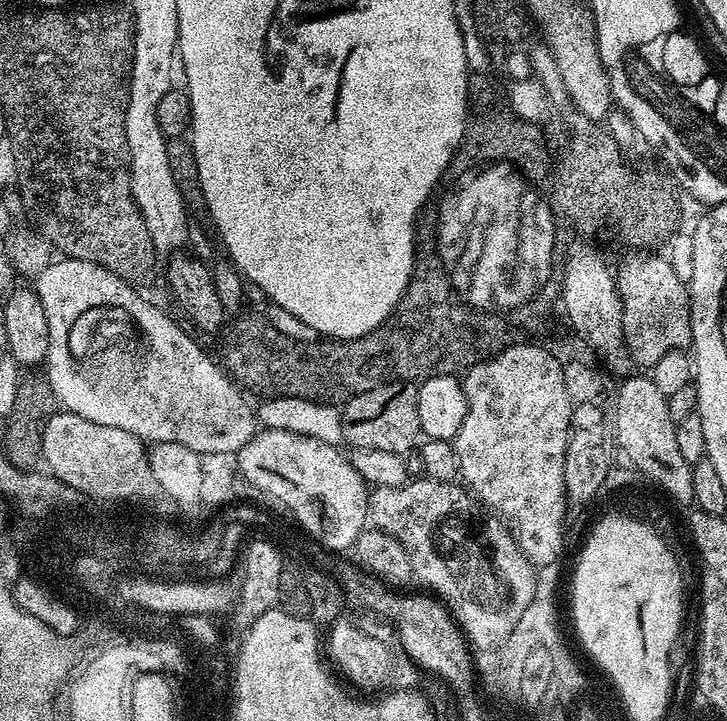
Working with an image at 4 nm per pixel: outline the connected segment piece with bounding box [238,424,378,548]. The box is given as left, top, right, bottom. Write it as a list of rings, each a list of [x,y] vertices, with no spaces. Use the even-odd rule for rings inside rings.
[[[260,424],[244,440],[238,457],[239,471],[246,480],[259,481],[269,493],[274,492],[275,497],[280,496],[289,507],[296,509],[305,533],[313,532],[318,539],[336,548],[345,543],[344,548],[373,523],[378,488],[355,467],[340,444],[304,436],[290,428]]]

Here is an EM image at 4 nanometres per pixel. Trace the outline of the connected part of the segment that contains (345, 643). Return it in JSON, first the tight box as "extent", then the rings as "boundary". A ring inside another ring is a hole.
{"extent":[328,592,419,694],"boundary":[[[343,592],[342,609],[329,627],[328,649],[339,673],[363,693],[378,694],[389,692],[398,685],[419,683],[419,669],[408,653],[401,649],[401,638],[390,618],[378,608],[352,604],[348,592]]]}

